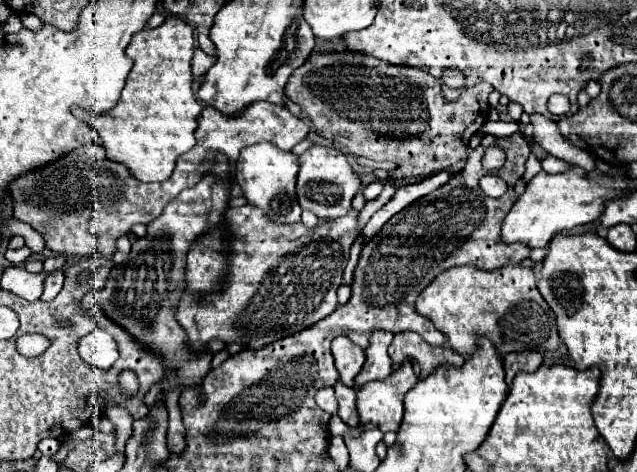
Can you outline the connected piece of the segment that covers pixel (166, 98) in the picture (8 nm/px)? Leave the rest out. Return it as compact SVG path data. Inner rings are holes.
M168 17L156 29L144 29L134 35L126 47L126 55L134 61L132 71L126 77L122 97L114 109L94 117L82 107L74 107L72 113L86 121L104 141L104 149L112 161L118 161L130 169L130 173L140 181L164 181L172 175L176 159L194 147L196 117L202 111L202 105L192 93L192 57L194 57L194 29L178 17Z

